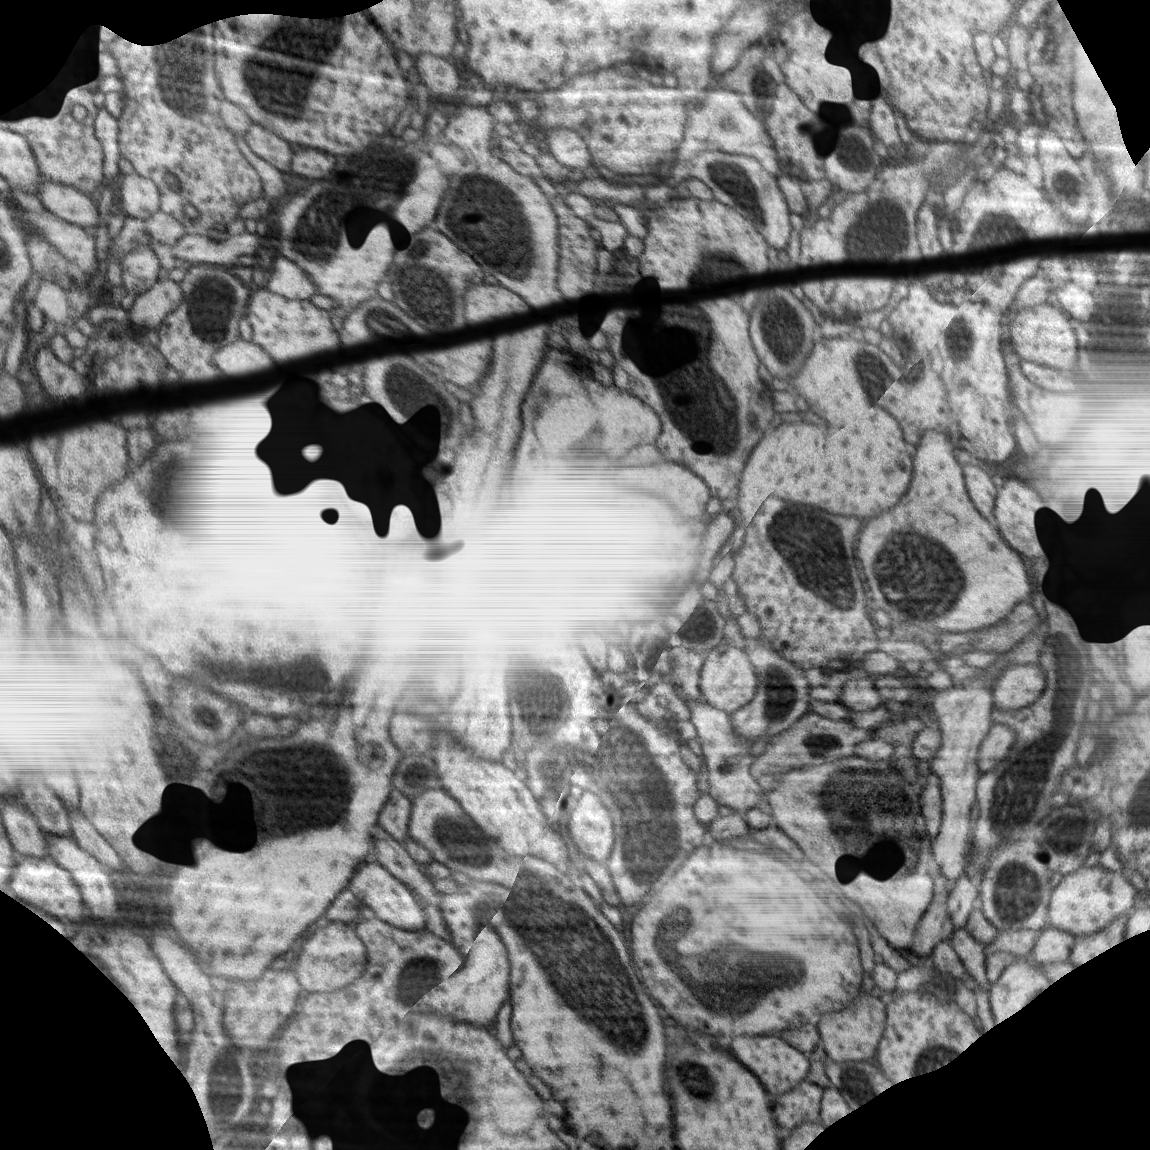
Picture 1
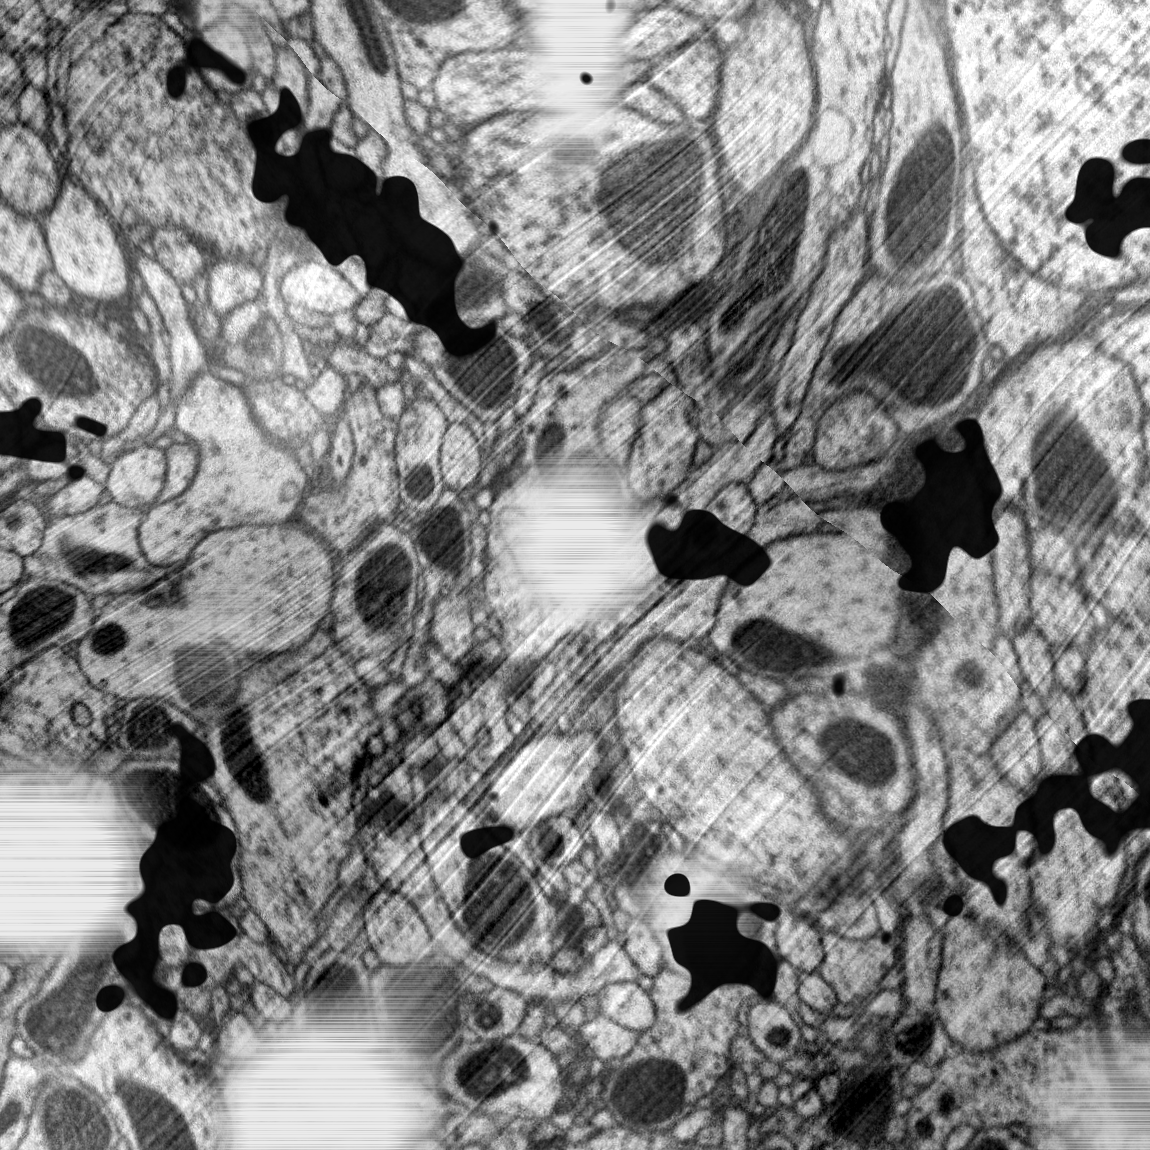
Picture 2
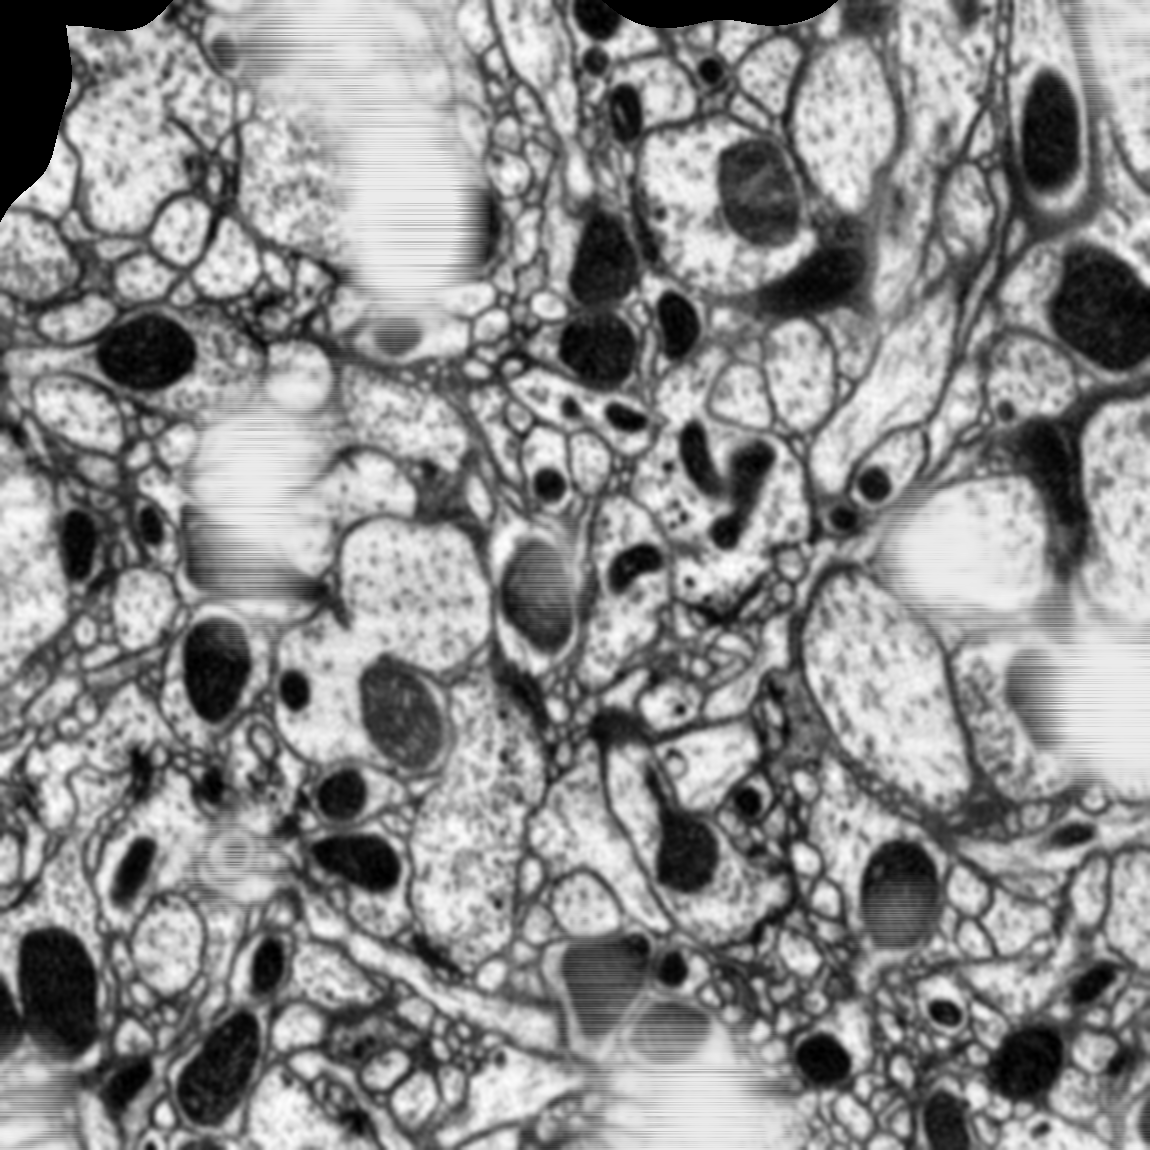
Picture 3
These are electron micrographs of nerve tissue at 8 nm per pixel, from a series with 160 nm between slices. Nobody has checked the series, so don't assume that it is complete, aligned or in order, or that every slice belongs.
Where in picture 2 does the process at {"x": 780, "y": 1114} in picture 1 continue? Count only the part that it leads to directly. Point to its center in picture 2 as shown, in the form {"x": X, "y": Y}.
{"x": 660, "y": 29}

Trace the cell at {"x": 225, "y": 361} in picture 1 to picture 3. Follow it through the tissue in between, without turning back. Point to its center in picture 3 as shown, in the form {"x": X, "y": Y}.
{"x": 801, "y": 956}

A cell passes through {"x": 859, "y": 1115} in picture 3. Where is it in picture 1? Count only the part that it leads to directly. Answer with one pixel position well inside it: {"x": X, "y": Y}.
{"x": 79, "y": 209}

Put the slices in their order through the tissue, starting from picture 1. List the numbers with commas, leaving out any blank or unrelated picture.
1, 2, 3

